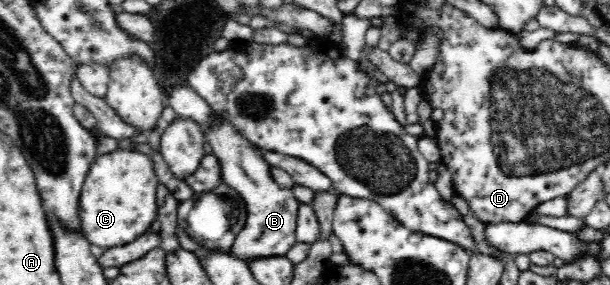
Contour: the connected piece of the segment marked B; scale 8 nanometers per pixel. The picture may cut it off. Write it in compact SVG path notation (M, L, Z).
M213 111L213 119L207 127L202 127L205 141L213 148L213 155L221 166L222 183L232 187L245 203L247 219L243 229L235 237L230 251L233 256L246 261L257 258L275 258L285 256L295 245L297 211L300 201L292 189L275 183L270 174L271 165L263 159L263 151L253 144L230 121Z

